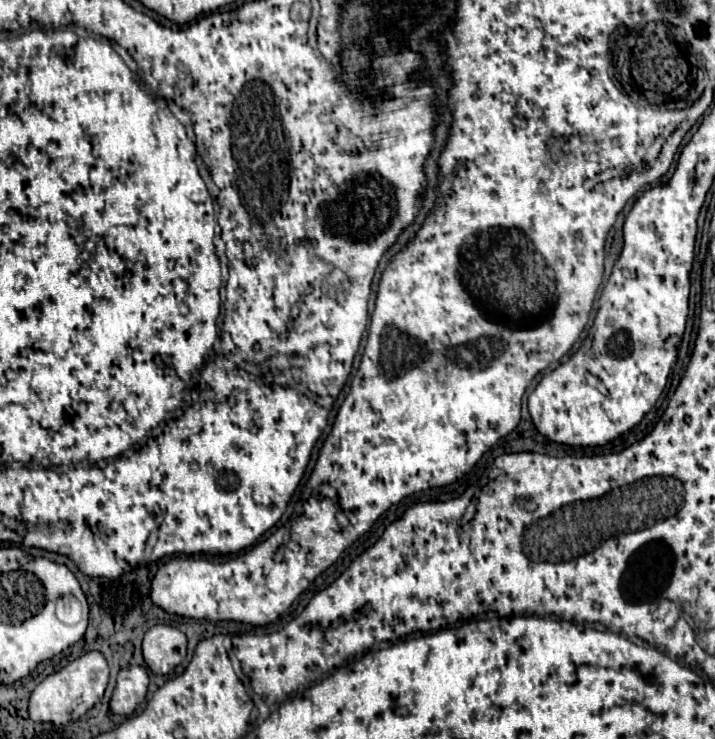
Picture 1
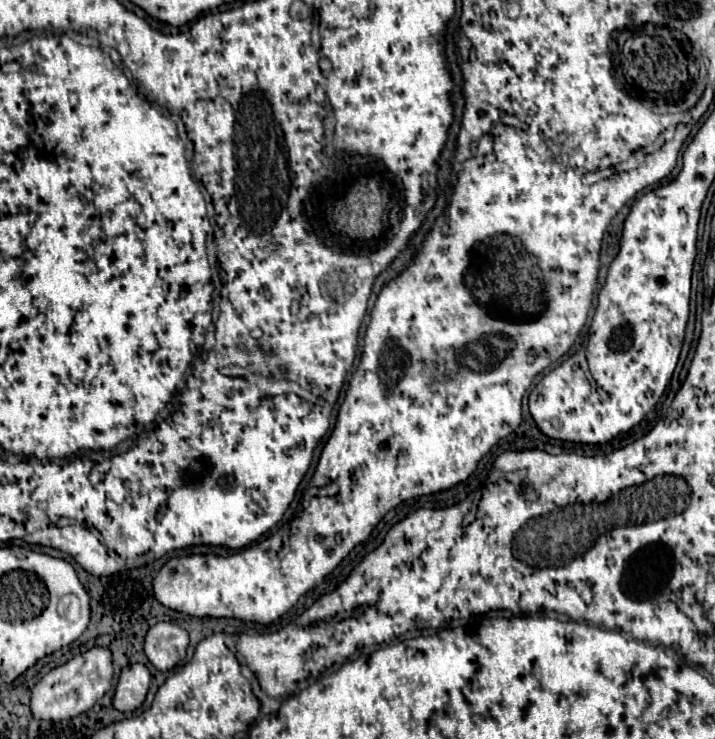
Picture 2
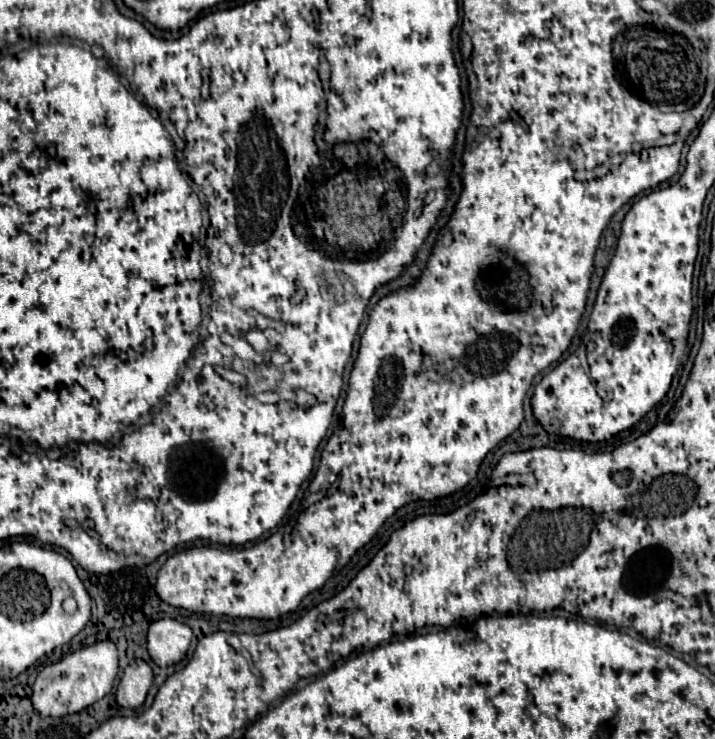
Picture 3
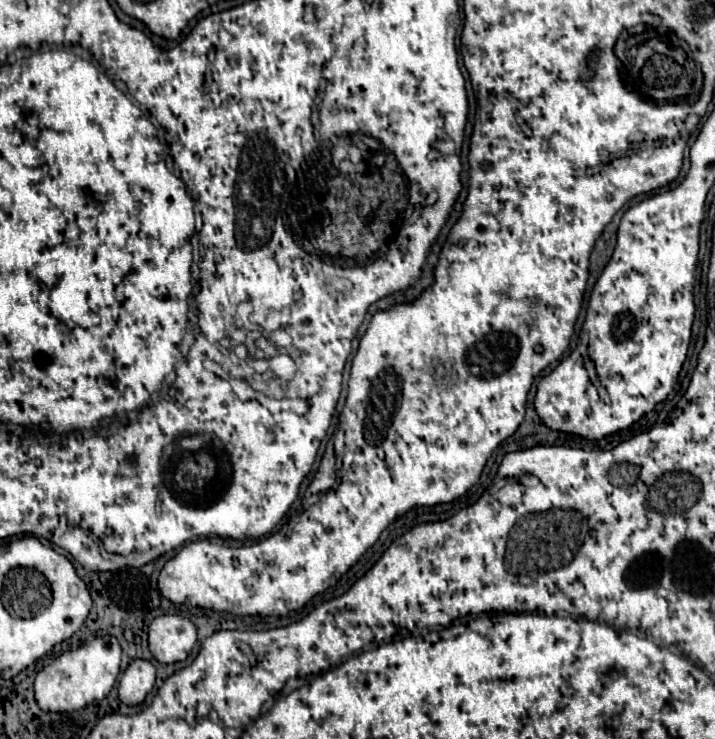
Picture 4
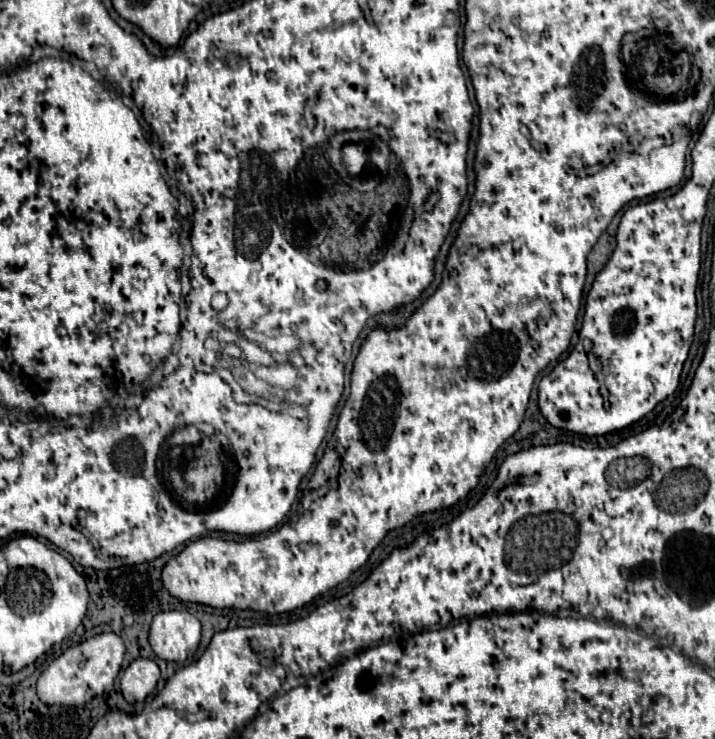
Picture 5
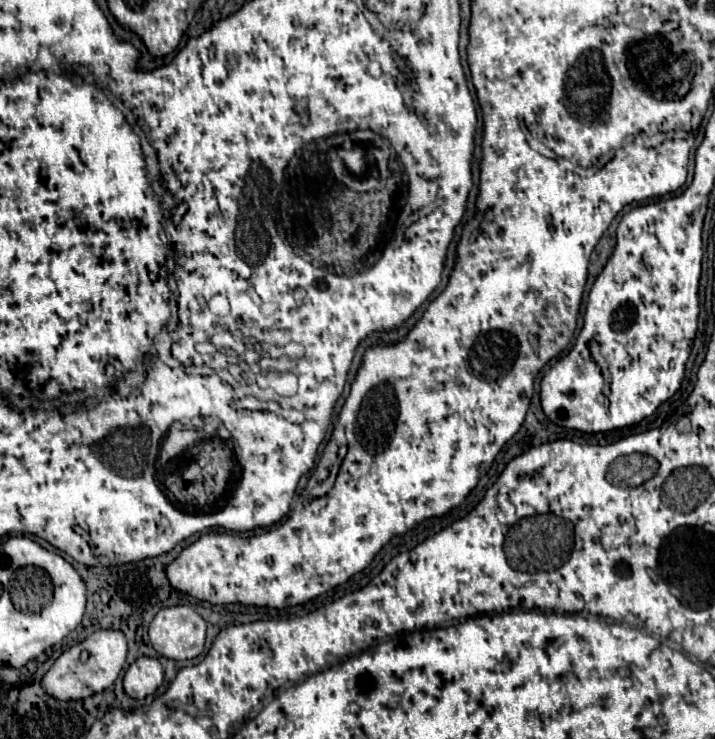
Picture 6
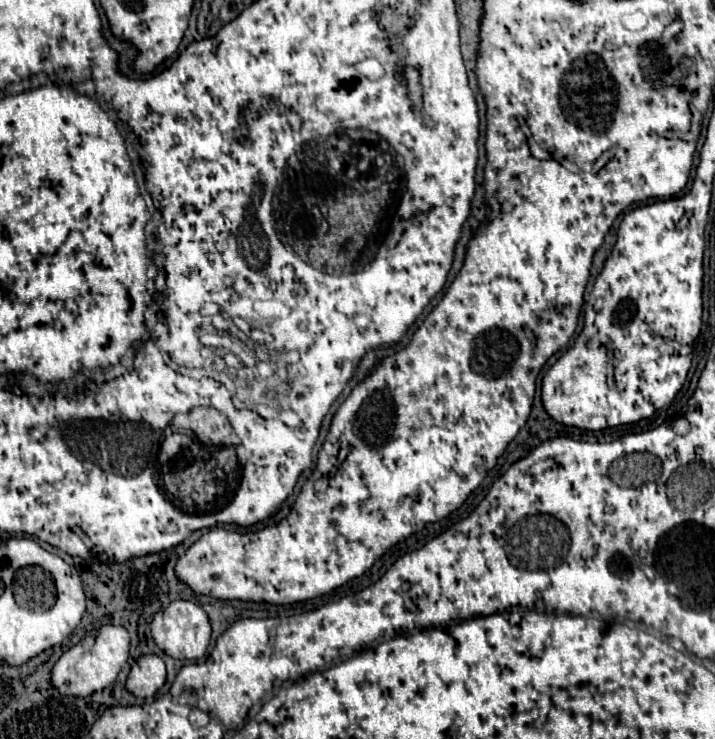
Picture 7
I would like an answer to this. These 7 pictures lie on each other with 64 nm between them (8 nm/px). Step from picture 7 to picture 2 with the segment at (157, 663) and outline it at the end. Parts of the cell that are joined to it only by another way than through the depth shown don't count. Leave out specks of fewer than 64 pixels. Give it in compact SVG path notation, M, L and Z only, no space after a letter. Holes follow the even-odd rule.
M130 664L122 668L112 700L114 708L120 712L134 712L136 708L140 708L150 688L150 678L150 670L144 664Z

